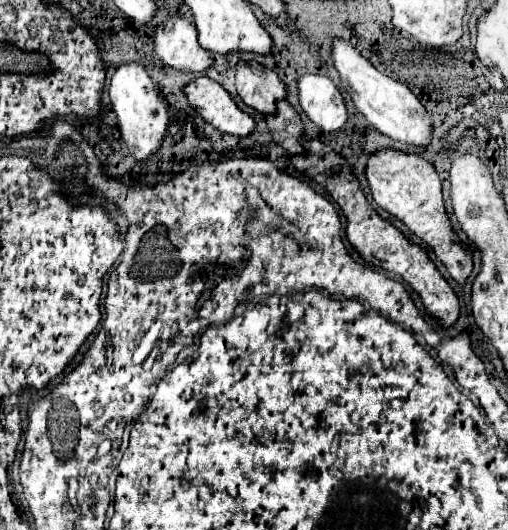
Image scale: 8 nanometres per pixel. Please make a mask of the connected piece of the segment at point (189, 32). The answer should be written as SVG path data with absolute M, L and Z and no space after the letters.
M169 16L153 28L153 52L163 64L179 70L205 72L211 66L211 54L197 42L195 24L187 18Z

